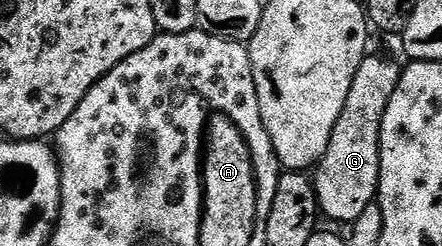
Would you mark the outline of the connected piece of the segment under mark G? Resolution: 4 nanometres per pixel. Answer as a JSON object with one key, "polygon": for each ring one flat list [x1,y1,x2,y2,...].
{"polygon":[[367,55,359,63,359,71,355,71,355,79,351,79,351,91,347,91,347,103,343,103,343,111,335,123,335,131,331,131,331,143,316,166,315,188,317,204,322,214,333,221,352,223,360,221,374,204,377,196,377,180,381,170,381,124,387,111,387,103,391,103,391,95,395,95,395,87,401,78,401,69,393,61,385,57]]}

